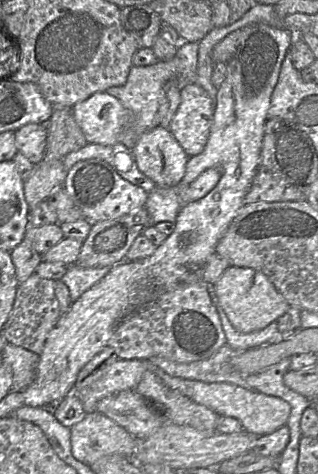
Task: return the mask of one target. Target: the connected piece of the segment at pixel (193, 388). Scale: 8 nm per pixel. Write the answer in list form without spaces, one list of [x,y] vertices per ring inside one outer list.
[[[160,369],[153,370],[158,378],[175,390],[178,390],[193,401],[213,410],[218,415],[237,419],[243,429],[254,436],[262,436],[279,429],[286,424],[290,406],[280,398],[268,396],[256,390],[249,390],[228,382],[206,383],[171,376]]]

